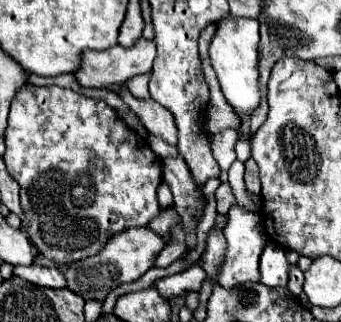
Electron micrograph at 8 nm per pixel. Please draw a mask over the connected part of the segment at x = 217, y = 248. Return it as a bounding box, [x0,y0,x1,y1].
[200,230,226,278]

